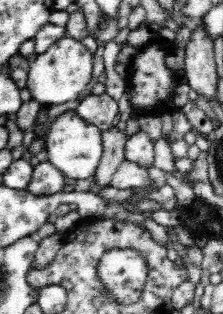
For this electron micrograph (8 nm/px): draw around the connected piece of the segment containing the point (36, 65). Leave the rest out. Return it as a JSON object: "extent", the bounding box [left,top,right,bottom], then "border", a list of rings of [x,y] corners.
{"extent":[26,35,93,109],"border":[[[64,35],[54,40],[44,50],[30,57],[30,66],[26,74],[26,90],[32,100],[41,105],[53,105],[62,109],[76,103],[82,98],[82,91],[92,78],[93,56],[88,49],[76,38]]]}

